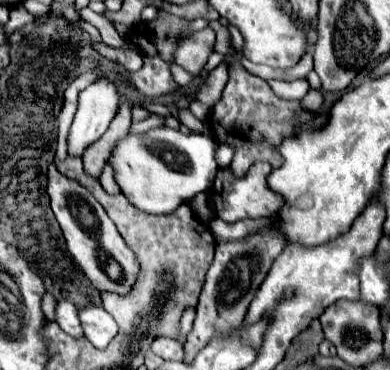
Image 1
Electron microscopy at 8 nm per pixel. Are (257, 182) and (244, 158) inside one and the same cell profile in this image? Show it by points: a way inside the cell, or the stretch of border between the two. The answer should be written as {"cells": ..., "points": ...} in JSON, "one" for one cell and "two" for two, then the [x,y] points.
{"cells":"two","points":[[229,167],[230,172],[235,177],[241,179],[247,176],[252,164],[259,161],[268,163],[273,169]]}

